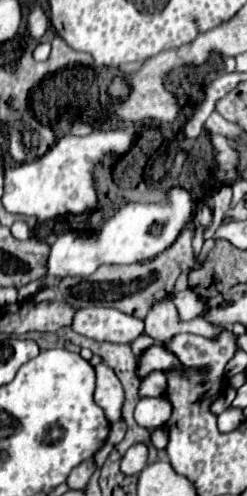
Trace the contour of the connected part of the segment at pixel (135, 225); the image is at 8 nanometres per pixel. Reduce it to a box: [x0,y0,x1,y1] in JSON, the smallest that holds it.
[48,186,196,278]

